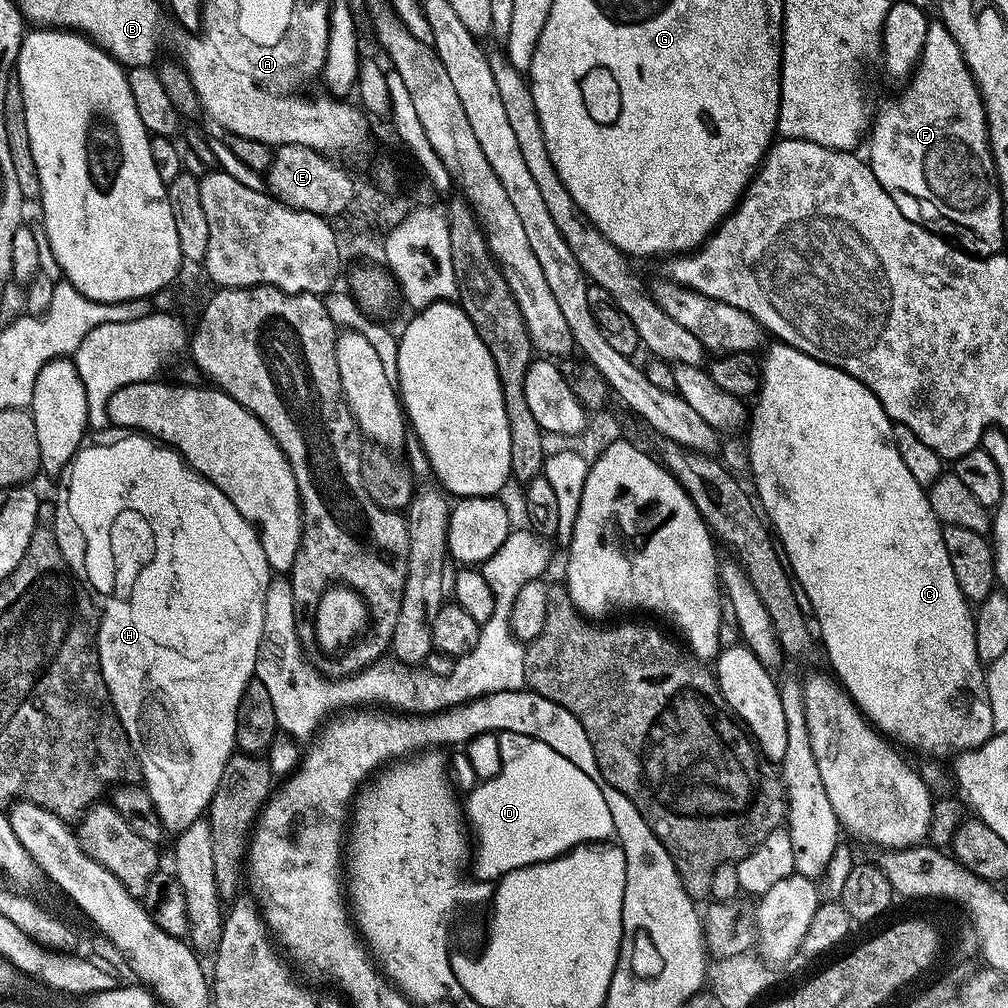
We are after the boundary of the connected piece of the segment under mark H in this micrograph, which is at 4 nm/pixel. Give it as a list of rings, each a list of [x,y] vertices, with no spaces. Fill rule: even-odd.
[[[128,434],[125,437],[125,440],[116,440],[113,444],[100,444],[97,448],[85,447],[63,471],[60,480],[68,487],[62,487],[56,498],[56,533],[58,546],[62,546],[62,554],[72,567],[72,573],[98,597],[98,608],[102,613],[98,637],[100,665],[106,678],[106,686],[110,690],[110,698],[122,726],[126,726],[126,734],[138,754],[140,765],[144,767],[142,780],[153,799],[163,827],[169,833],[172,831],[173,834],[179,834],[194,822],[205,819],[214,798],[214,790],[218,790],[218,782],[222,782],[226,766],[237,755],[238,710],[249,684],[256,679],[258,650],[264,637],[268,585],[272,583],[274,573],[268,565],[260,533],[249,520],[242,518],[234,502],[230,502],[230,498],[226,498],[226,494],[218,490],[218,486],[195,472],[173,448],[139,434]]]

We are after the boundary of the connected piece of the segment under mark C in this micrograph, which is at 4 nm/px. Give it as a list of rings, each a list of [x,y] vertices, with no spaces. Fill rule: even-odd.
[[[783,342],[777,345],[777,348],[762,360],[762,387],[755,401],[756,409],[751,409],[750,427],[747,429],[748,464],[752,467],[752,480],[756,483],[755,495],[758,497],[759,507],[770,521],[782,545],[791,575],[803,599],[810,605],[811,615],[814,620],[816,615],[816,620],[820,623],[818,636],[819,639],[820,636],[824,639],[824,648],[828,651],[828,660],[832,663],[831,671],[835,679],[876,731],[897,745],[905,744],[916,752],[925,752],[928,755],[925,757],[928,758],[952,758],[959,753],[981,748],[997,733],[994,730],[994,713],[990,710],[986,668],[981,664],[978,654],[974,608],[962,594],[962,586],[958,586],[958,577],[954,575],[954,566],[950,566],[950,554],[946,554],[944,528],[930,506],[928,492],[916,481],[914,474],[910,474],[906,462],[902,462],[902,454],[898,454],[891,418],[886,414],[882,402],[878,402],[876,395],[841,368],[831,368],[828,364],[818,362]]]

